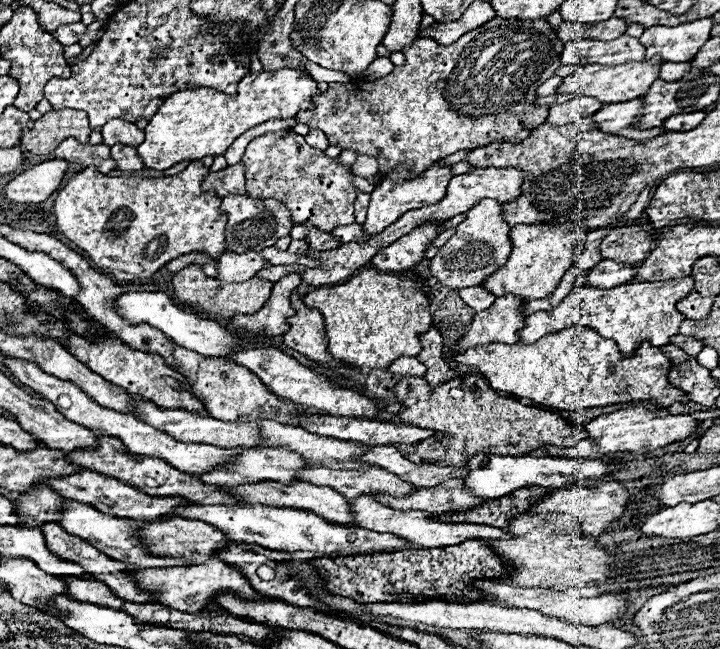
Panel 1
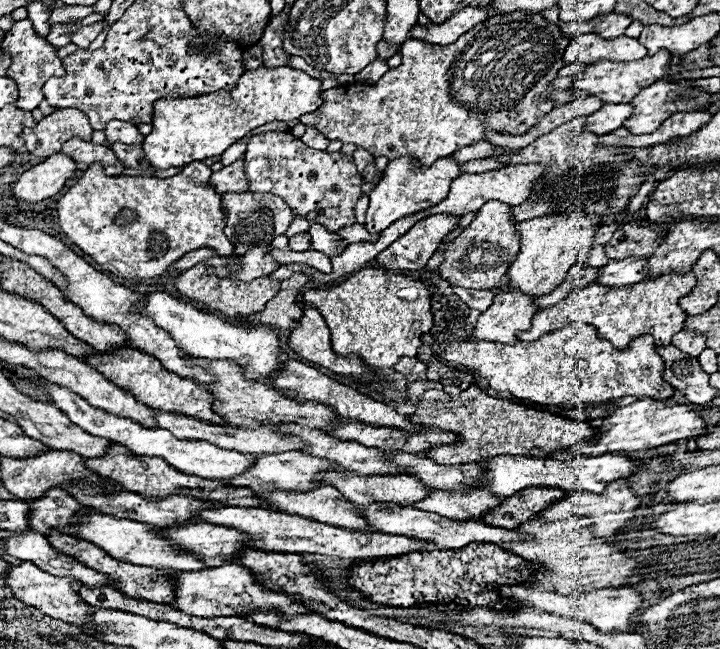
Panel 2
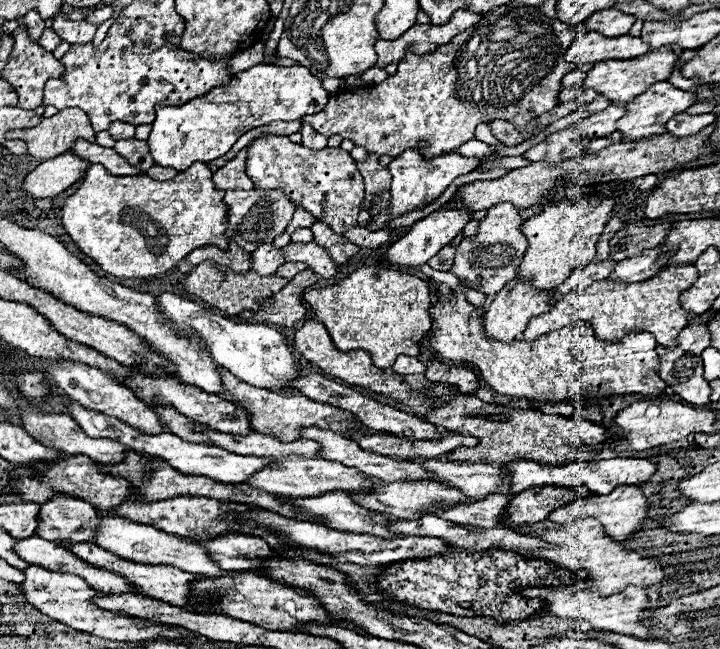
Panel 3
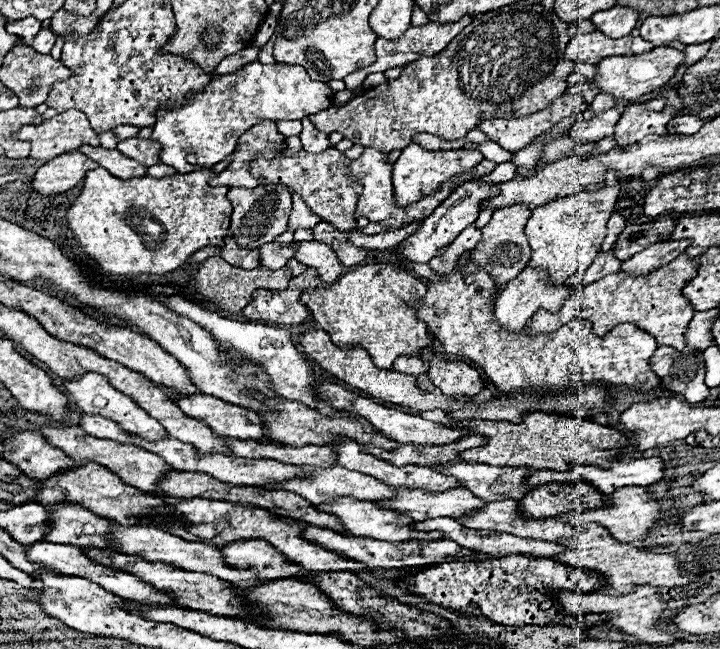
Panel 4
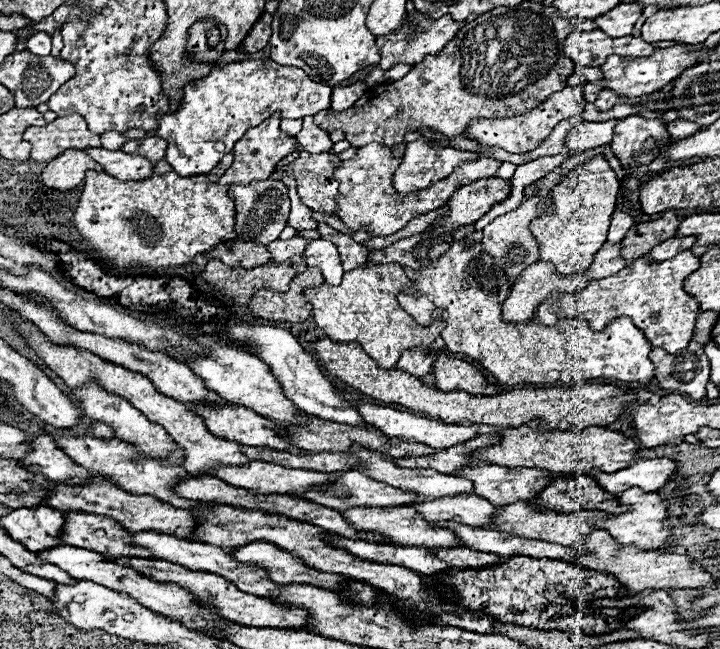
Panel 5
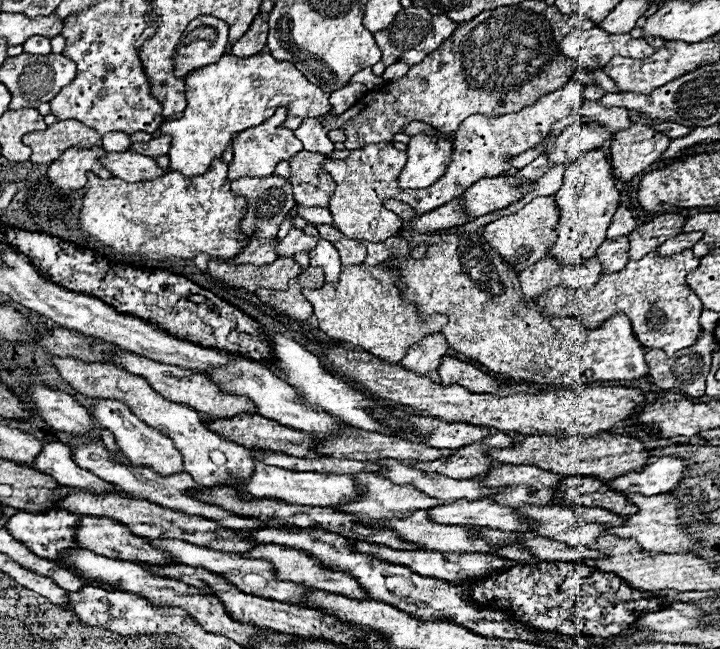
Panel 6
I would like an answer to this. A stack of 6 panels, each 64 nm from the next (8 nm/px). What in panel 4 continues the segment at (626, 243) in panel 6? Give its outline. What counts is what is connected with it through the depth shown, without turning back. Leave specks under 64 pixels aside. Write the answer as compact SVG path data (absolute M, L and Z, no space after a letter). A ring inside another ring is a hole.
M612 250L610 252L598 252L598 256L590 264L590 268L586 268L586 272L582 272L582 276L576 274L576 276L568 278L568 284L574 286L574 288L586 286L586 284L592 284L592 282L608 276L608 274L618 272L620 268L622 268L622 260L618 260Z

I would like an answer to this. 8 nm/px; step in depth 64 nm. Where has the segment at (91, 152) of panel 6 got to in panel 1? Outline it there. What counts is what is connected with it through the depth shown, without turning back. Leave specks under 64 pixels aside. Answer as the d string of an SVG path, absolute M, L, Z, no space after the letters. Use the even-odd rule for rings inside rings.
M52 158L42 164L36 164L30 170L18 174L6 186L6 198L16 204L44 202L52 192L60 188L66 172L68 172L68 162L62 158Z

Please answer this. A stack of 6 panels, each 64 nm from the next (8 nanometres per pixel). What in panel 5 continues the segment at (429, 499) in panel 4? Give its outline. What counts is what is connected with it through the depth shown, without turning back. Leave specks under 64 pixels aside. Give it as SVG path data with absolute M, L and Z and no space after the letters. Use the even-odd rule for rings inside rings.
M476 494L418 502L414 508L418 508L424 520L430 520L430 522L452 520L452 522L470 524L470 526L486 526L498 514L496 506L492 506L486 498L480 498Z

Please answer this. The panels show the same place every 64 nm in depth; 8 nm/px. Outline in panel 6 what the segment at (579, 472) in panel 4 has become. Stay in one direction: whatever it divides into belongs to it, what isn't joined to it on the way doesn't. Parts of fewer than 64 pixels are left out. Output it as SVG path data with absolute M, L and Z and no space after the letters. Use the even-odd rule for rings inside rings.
M664 456L658 458L658 462L648 464L642 472L630 472L626 476L606 480L606 484L616 488L616 492L640 492L644 496L666 494L680 486L686 464L688 462L684 458Z

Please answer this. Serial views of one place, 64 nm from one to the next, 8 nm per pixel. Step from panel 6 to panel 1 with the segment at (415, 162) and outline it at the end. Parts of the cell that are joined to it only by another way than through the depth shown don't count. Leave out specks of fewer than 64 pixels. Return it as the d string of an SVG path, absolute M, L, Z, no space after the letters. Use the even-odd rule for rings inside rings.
M436 162L432 168L424 170L422 174L410 178L410 172L406 166L398 166L394 168L386 180L382 180L374 192L370 194L370 206L368 206L368 218L364 222L364 232L368 236L374 236L378 232L382 232L384 228L388 228L390 224L394 224L394 220L398 220L398 216L406 214L408 210L412 208L422 208L422 206L428 206L428 204L436 204L438 200L442 200L442 196L446 196L446 188L448 188L448 182L452 178L452 172L450 172L450 166L438 166L440 162Z

